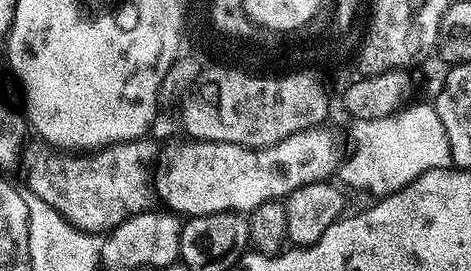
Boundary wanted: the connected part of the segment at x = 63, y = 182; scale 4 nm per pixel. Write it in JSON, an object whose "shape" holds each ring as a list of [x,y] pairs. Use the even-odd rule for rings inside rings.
{"shape":[[[44,140],[26,141],[19,155],[19,170],[25,173],[24,189],[39,196],[43,204],[51,204],[75,228],[109,232],[127,215],[144,211],[147,206],[145,170],[137,163],[144,160],[145,154],[137,148],[121,144],[116,149],[98,148],[92,153],[70,152]]]}

